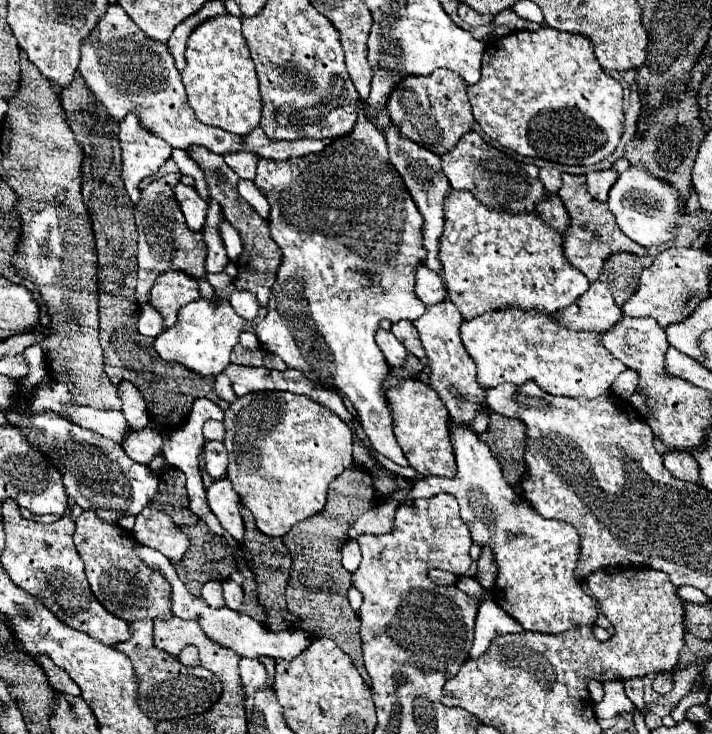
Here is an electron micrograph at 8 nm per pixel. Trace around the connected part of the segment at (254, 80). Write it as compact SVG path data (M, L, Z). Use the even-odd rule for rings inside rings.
M220 15L218 19L206 21L194 29L188 39L186 49L186 69L182 71L182 83L186 87L188 103L196 111L196 117L212 127L220 127L234 135L248 135L258 127L262 115L262 101L258 91L258 77L254 71L254 63L250 59L250 51L246 47L246 39L242 37L242 19L234 15Z

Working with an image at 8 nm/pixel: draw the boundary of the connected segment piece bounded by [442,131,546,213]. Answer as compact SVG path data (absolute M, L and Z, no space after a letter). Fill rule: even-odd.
M466 133L458 145L442 155L442 171L448 177L452 189L468 189L484 205L492 209L504 209L514 213L530 213L536 203L546 199L546 189L538 179L538 167L520 163L496 147L488 145L478 133Z

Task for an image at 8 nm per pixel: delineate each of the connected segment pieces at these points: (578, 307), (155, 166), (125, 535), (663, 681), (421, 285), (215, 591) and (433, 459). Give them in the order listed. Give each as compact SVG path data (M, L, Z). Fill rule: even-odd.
M592 283L590 289L570 307L558 311L558 323L578 331L610 331L622 319L622 309L614 303L604 283Z
M128 113L120 121L120 147L124 187L136 203L140 197L138 183L162 167L172 155L172 147L164 139L148 133L134 113Z
M84 511L76 519L74 543L84 561L90 589L108 613L124 619L126 623L174 617L174 613L170 611L170 583L160 571L142 563L142 559L134 551L136 539L130 531L122 529L120 525L106 523L104 519L94 515L94 511Z
M660 673L660 675L654 679L652 689L654 689L656 693L660 693L660 695L668 693L668 691L672 689L672 675L670 675L670 673Z
M428 267L416 269L416 295L424 305L436 305L446 299L446 289L438 273Z
M218 581L206 583L206 587L202 587L202 599L210 607L226 607L224 597L222 597L222 583L218 583Z
M402 379L396 387L390 387L386 391L386 399L392 413L394 435L398 439L398 445L404 449L410 467L414 467L424 477L454 477L456 461L448 431L448 411L438 393L420 379Z

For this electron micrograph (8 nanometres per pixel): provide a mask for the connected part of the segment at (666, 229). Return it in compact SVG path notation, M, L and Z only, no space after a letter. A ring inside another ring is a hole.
M642 163L630 165L630 169L618 177L608 195L608 207L614 213L622 233L642 247L658 247L672 241L678 227L686 225L688 215L688 209L680 203L678 191L670 183L652 175Z

